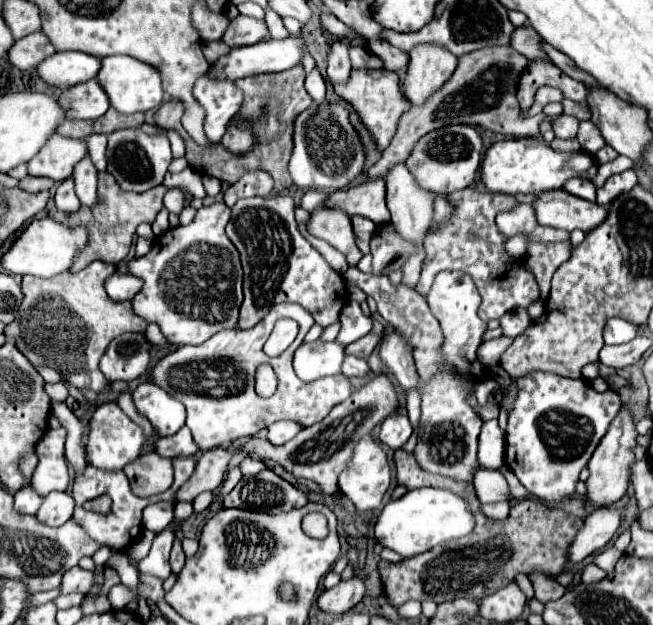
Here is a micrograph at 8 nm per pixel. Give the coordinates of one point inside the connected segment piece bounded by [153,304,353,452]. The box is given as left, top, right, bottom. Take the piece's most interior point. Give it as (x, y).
(216, 380)

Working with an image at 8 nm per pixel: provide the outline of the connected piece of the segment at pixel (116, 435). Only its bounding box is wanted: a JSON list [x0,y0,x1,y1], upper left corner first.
[87,402,159,470]

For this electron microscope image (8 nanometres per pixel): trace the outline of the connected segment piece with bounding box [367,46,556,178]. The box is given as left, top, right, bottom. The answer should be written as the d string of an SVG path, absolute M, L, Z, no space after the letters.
M495 46L495 48L483 48L475 50L471 54L463 54L459 58L457 70L453 72L451 80L437 90L423 106L419 108L409 108L403 112L397 124L397 132L387 146L387 150L381 154L381 160L369 168L371 178L385 176L385 172L395 166L397 162L405 162L415 148L415 142L419 142L421 136L443 128L447 124L469 124L469 126L479 126L487 128L491 132L499 134L511 134L511 136L533 136L541 140L539 125L543 120L552 122L556 117L550 117L543 112L535 115L534 119L521 119L519 106L517 106L517 88L519 88L519 78L527 70L529 60L513 50L511 46Z

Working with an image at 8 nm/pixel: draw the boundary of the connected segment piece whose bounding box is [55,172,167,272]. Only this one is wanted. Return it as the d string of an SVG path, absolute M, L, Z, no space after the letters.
M99 172L99 188L97 188L97 194L101 198L101 204L95 206L93 210L91 208L85 208L81 206L79 212L75 212L73 216L69 214L63 214L63 212L57 212L55 214L55 220L59 222L65 222L69 226L75 226L75 224L85 224L89 228L89 244L87 248L77 254L77 258L73 260L73 266L71 266L71 272L77 272L81 268L85 268L89 262L93 262L95 258L97 260L103 260L103 262L111 262L111 264L119 264L129 248L131 248L131 242L133 242L133 234L135 234L135 228L141 224L141 222L153 222L157 212L161 210L163 206L163 196L165 196L167 188L165 186L155 186L143 194L135 194L135 192L123 192L119 190L115 178L111 178L111 174L107 172Z

